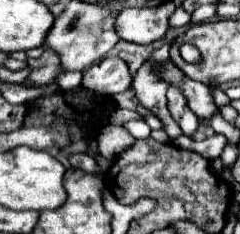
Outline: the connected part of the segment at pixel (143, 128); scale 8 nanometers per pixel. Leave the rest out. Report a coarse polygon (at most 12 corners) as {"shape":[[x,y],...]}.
{"shape":[[144,120],[123,125],[136,140],[147,139],[152,129]]}

